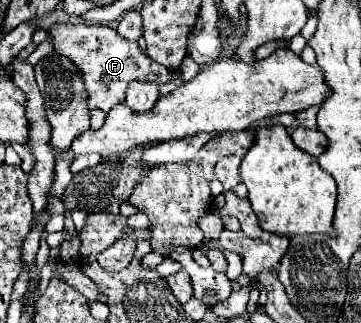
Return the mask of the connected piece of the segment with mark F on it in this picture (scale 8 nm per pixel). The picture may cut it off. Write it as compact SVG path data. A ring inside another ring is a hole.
M53 23L47 29L47 37L51 37L53 49L59 55L65 55L71 59L71 63L81 73L81 79L87 89L87 107L89 111L101 109L107 113L117 103L125 101L125 91L131 81L151 81L151 83L167 83L173 75L171 69L157 65L153 59L149 59L137 43L129 43L117 35L115 29L107 25L73 25L73 23Z

